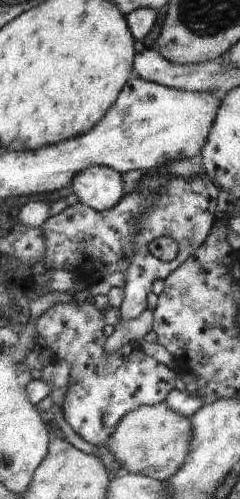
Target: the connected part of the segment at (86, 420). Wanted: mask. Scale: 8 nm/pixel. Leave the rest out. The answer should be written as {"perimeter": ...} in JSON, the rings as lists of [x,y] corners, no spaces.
{"perimeter":[[[72,300],[68,304],[59,302],[34,320],[39,340],[43,338],[44,346],[53,353],[52,361],[65,361],[71,366],[67,392],[60,403],[62,417],[68,425],[71,425],[75,433],[95,447],[101,447],[109,442],[119,422],[131,410],[141,405],[152,406],[165,402],[175,384],[175,374],[167,366],[145,355],[135,344],[123,350],[117,350],[115,354],[107,354],[103,346],[106,334],[106,330],[103,330],[105,320],[106,316],[103,316],[103,312],[97,310],[93,304],[89,304],[89,300],[86,302]]]}

